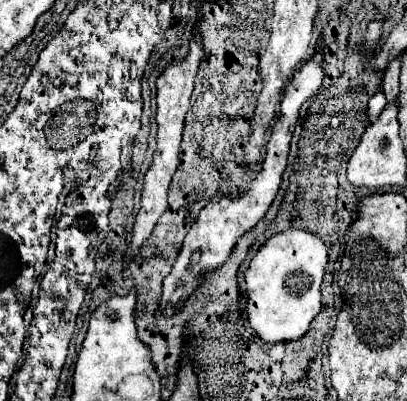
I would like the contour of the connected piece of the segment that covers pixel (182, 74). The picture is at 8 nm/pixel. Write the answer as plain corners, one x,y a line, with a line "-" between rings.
193,40
191,42
191,50
187,54
187,58
183,58
179,64
171,64
165,68
165,72
157,78
157,150
153,154
153,162
151,168
145,174
145,182
143,182
143,196
141,196
141,210
137,214
135,226
133,226
133,240
129,244
127,250
127,258
135,256
139,252
139,246
149,238
149,234
155,228
155,222
159,220
159,216
165,212
167,208
167,192
169,192
169,182
173,178
175,168
179,166
179,144
181,144
181,132
183,132
183,118
189,110
189,98
193,92
193,78
197,74
199,62
203,58
203,44
201,40

